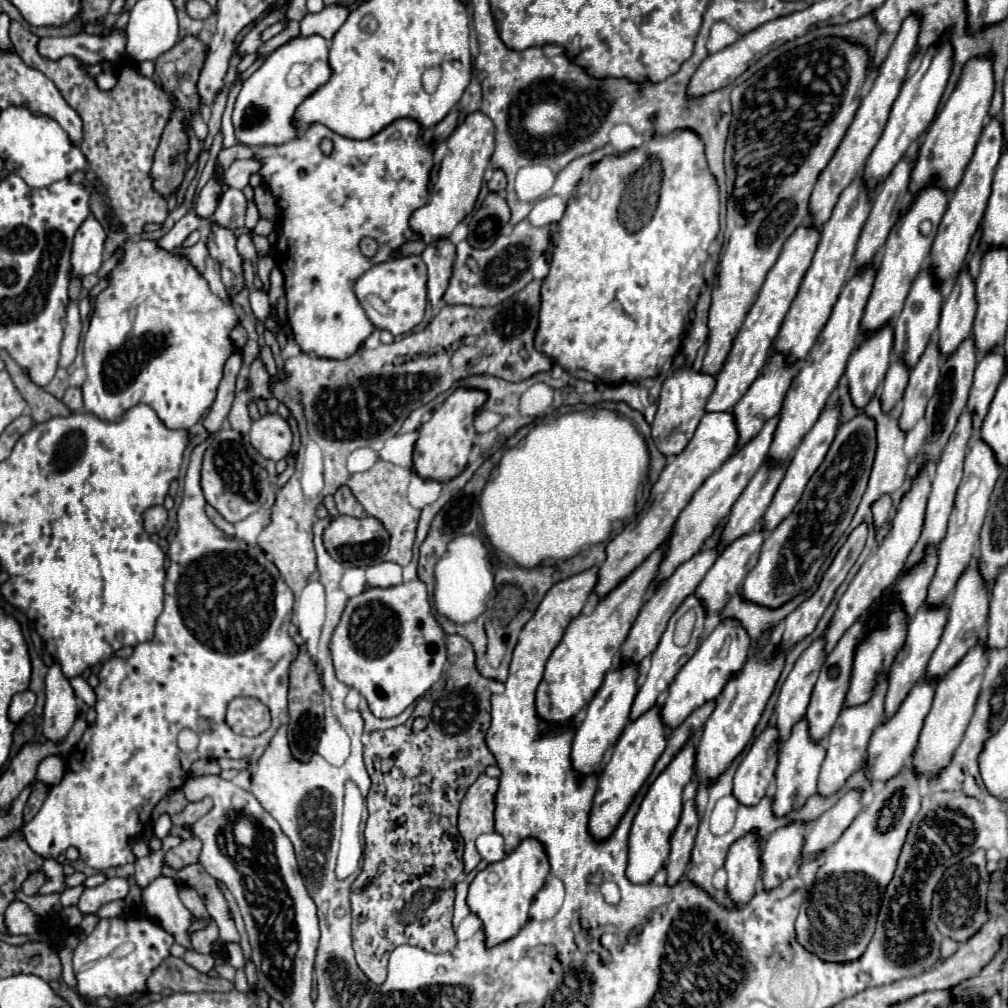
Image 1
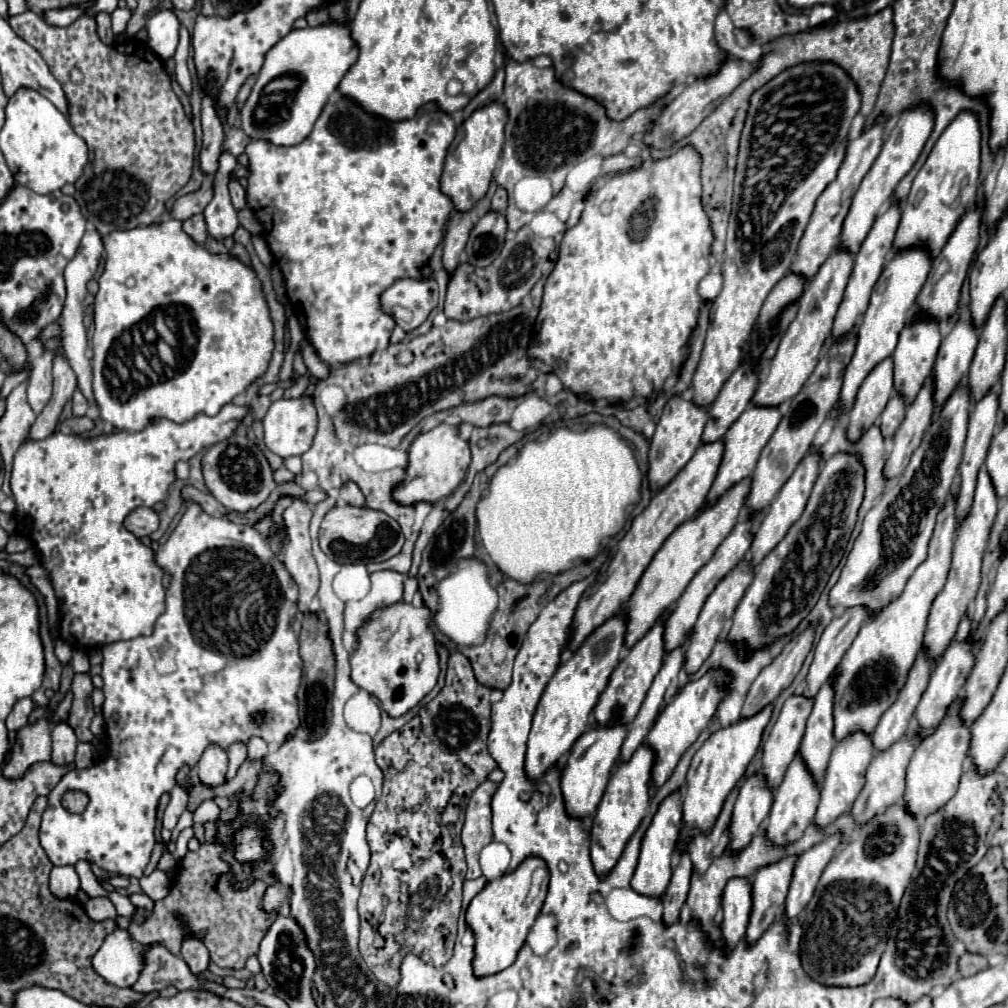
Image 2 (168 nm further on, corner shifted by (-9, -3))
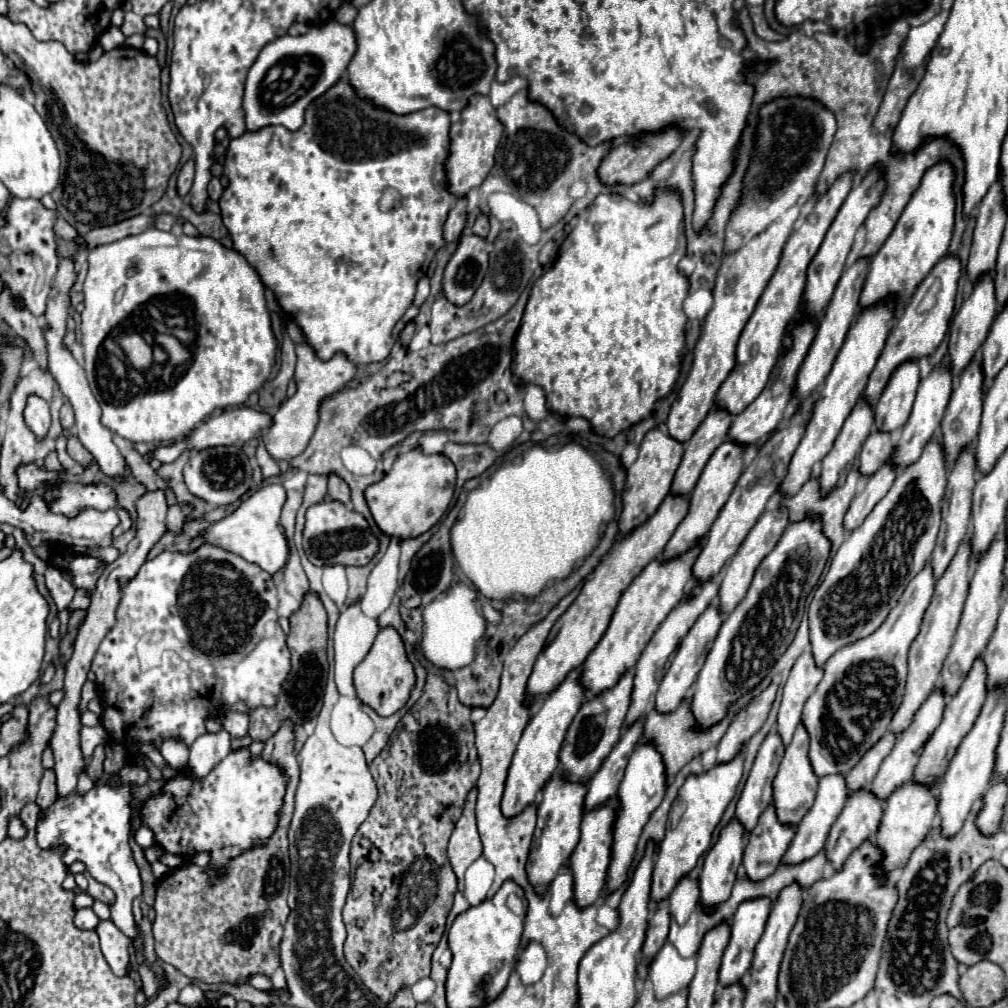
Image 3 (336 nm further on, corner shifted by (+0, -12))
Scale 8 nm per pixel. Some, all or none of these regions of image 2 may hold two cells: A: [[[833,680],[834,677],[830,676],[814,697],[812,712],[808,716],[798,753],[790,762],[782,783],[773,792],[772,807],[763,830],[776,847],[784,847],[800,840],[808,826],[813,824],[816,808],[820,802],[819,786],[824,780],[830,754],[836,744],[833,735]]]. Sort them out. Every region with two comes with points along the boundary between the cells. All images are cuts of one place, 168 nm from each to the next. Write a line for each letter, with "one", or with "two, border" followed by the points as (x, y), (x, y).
A: two, border (797, 755), (804, 761), (808, 772), (820, 784)

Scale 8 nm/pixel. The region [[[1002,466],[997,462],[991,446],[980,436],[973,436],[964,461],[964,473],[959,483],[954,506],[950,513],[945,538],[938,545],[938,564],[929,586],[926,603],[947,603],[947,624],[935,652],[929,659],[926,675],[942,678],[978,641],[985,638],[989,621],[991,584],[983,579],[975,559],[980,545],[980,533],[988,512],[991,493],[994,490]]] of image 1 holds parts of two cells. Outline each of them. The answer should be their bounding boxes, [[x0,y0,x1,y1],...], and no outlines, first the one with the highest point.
[[926,436,1002,605],[927,562,991,678]]

